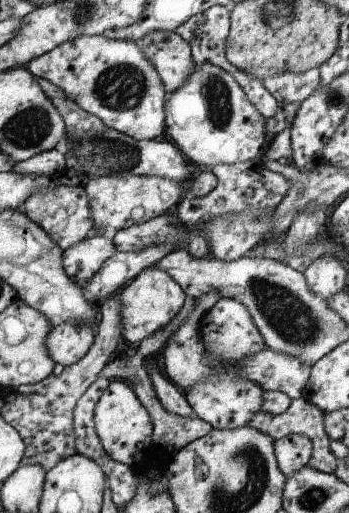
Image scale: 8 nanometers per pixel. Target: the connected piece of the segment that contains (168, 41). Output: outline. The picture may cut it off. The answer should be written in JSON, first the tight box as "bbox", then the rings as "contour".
{"bbox":[140,31,194,94],"contour":[[[176,31],[152,32],[141,40],[140,45],[158,69],[168,94],[178,90],[194,74],[193,48]]]}

